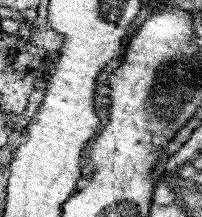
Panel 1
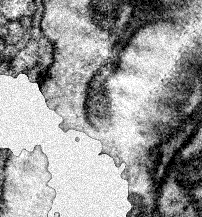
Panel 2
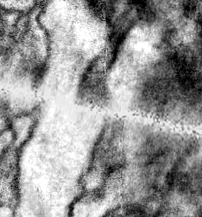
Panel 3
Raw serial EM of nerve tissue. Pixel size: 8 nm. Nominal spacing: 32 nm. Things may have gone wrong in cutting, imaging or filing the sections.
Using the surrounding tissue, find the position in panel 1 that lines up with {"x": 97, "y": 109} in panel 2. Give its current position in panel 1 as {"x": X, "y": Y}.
{"x": 102, "y": 101}

